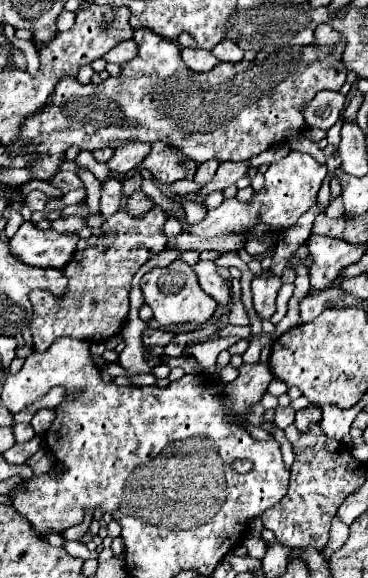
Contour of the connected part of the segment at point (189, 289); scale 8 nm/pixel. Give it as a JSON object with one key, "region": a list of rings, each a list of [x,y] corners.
{"region":[[[175,260],[165,268],[153,268],[151,272],[147,272],[141,278],[141,290],[143,290],[145,302],[153,310],[155,320],[165,328],[175,326],[179,322],[201,324],[215,312],[215,306],[217,306],[217,302],[213,298],[209,298],[209,294],[199,288],[193,268],[181,260]]]}

